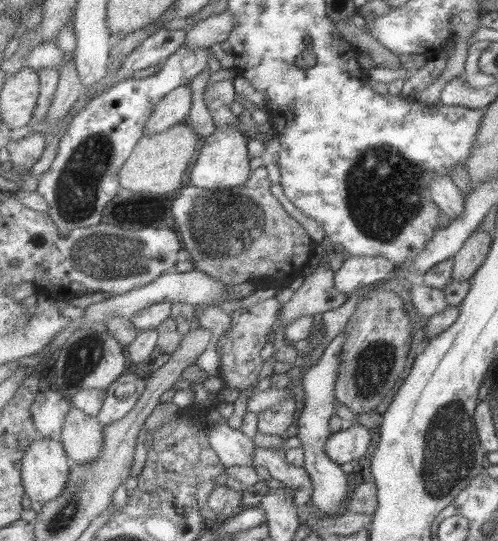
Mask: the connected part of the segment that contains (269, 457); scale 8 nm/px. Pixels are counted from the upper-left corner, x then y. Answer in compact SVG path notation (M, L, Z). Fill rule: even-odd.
M257 448L255 466L265 467L271 477L285 484L285 487L295 489L294 501L297 507L307 506L313 500L313 480L308 471L301 466L289 463L286 451L275 448Z

